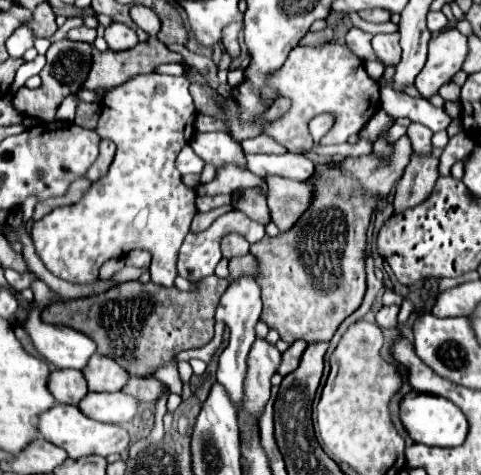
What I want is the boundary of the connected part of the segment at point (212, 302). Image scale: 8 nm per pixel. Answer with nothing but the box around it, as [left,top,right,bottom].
[42,275,228,377]

